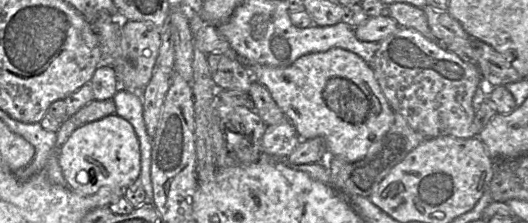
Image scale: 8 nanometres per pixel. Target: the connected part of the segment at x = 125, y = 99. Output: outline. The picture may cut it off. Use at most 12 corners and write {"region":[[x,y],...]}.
{"region":[[119,89],[115,113],[133,126],[141,152],[139,182],[153,204],[152,143],[143,119],[143,99]]}

